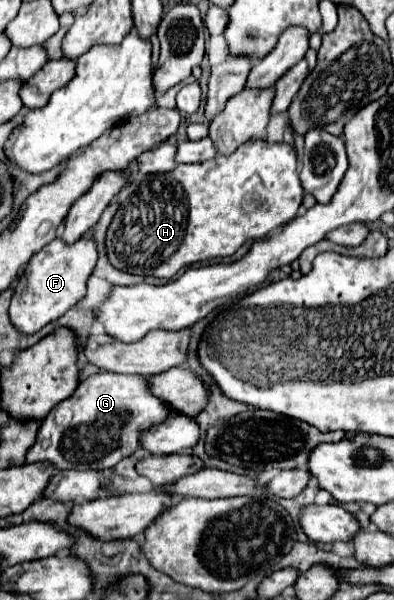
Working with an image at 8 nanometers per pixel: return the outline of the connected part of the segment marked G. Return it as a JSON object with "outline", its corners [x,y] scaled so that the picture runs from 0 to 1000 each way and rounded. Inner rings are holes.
{"outline":[[[241,622],[190,655],[129,682],[129,688],[99,705],[89,742],[69,752],[63,772],[119,768],[140,782],[282,782],[307,765],[338,758],[348,748],[348,728],[368,712],[409,705],[429,692],[419,672],[404,672],[378,652],[368,628],[302,625],[302,622]]]}

